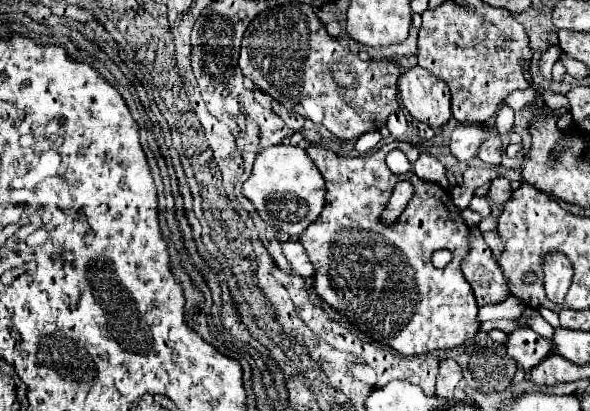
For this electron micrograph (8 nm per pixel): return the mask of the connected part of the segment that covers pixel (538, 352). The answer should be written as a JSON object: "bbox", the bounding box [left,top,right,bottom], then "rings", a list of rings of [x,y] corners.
{"bbox":[506,328,556,372],"rings":[[[520,328],[512,334],[508,334],[508,342],[506,342],[508,354],[518,362],[518,366],[522,366],[526,372],[534,366],[538,366],[546,356],[550,356],[550,352],[556,352],[554,342],[538,336],[536,332],[532,332],[530,328]]]}

